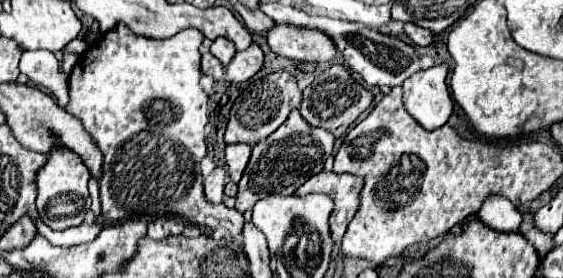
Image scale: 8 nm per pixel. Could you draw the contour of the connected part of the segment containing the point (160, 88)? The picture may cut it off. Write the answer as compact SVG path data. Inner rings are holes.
M118 23L112 31L102 33L94 45L90 45L90 49L80 57L80 61L74 65L70 79L68 79L68 87L70 87L70 101L66 111L74 117L78 117L84 125L84 129L94 137L94 141L98 143L102 155L104 155L104 165L102 165L102 179L100 179L100 201L102 201L102 215L108 221L122 221L122 219L146 219L146 221L154 221L158 217L182 217L190 223L196 225L206 225L210 229L222 227L234 241L240 237L242 233L242 225L244 225L244 217L242 213L238 213L236 209L228 209L226 205L212 205L204 199L202 195L202 177L198 177L198 163L200 159L206 155L206 141L204 141L204 125L208 123L208 95L200 89L198 81L200 81L200 51L198 47L202 45L204 35L200 35L200 31L196 31L194 27L188 27L180 33L176 33L174 37L168 39L148 39L142 35L132 33L128 27L124 27L124 23ZM134 135L148 135L144 139L132 139Z

